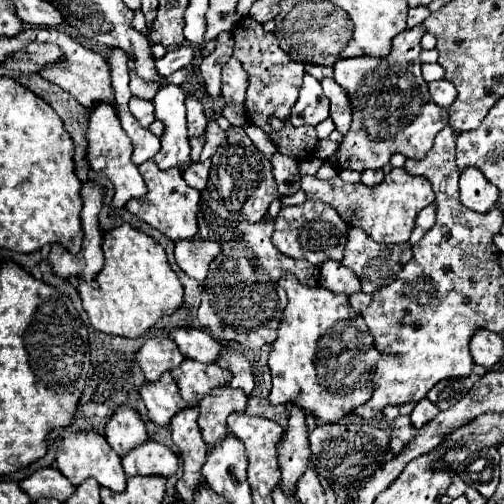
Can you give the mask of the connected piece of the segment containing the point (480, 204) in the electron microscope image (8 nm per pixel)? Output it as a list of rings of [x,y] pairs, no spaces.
[[[466,167],[460,173],[460,201],[470,209],[484,213],[498,201],[498,187],[492,185],[480,169]]]

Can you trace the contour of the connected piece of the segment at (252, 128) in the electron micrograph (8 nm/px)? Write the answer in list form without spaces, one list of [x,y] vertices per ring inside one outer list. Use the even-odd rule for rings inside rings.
[[[248,123],[248,125],[244,125],[244,127],[246,127],[246,135],[256,143],[256,147],[258,147],[268,159],[272,157],[272,153],[278,151],[278,149],[274,147],[274,143],[268,139],[268,135],[266,135],[264,131],[260,131],[256,125],[250,125],[250,123]]]

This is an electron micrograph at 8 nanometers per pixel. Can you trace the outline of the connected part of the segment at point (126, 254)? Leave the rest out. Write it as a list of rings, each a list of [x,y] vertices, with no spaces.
[[[122,223],[104,233],[102,249],[104,267],[96,275],[98,287],[78,279],[78,293],[84,311],[98,331],[122,337],[140,337],[162,315],[170,315],[182,305],[182,285],[168,263],[166,251],[152,237],[134,229],[130,223]]]

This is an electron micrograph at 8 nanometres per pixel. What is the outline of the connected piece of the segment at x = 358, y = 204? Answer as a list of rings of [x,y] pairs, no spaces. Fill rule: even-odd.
[[[392,169],[382,183],[368,187],[364,183],[344,183],[340,177],[332,181],[320,181],[314,175],[304,175],[300,179],[300,189],[310,201],[322,201],[332,205],[338,215],[350,225],[364,229],[378,243],[406,243],[416,215],[434,201],[432,185],[426,177],[408,175],[404,169]]]

